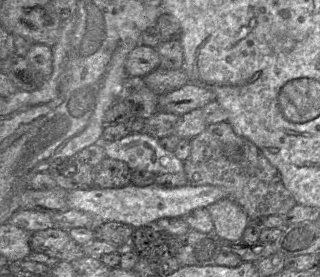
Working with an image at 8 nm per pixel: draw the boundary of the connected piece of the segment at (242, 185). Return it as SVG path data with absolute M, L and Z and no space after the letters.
M227 121L209 124L202 133L190 140L190 145L190 155L183 161L187 182L192 185L214 185L222 188L227 193L227 198L240 205L249 218L283 215L297 204L284 186L279 171L254 143L238 135Z

